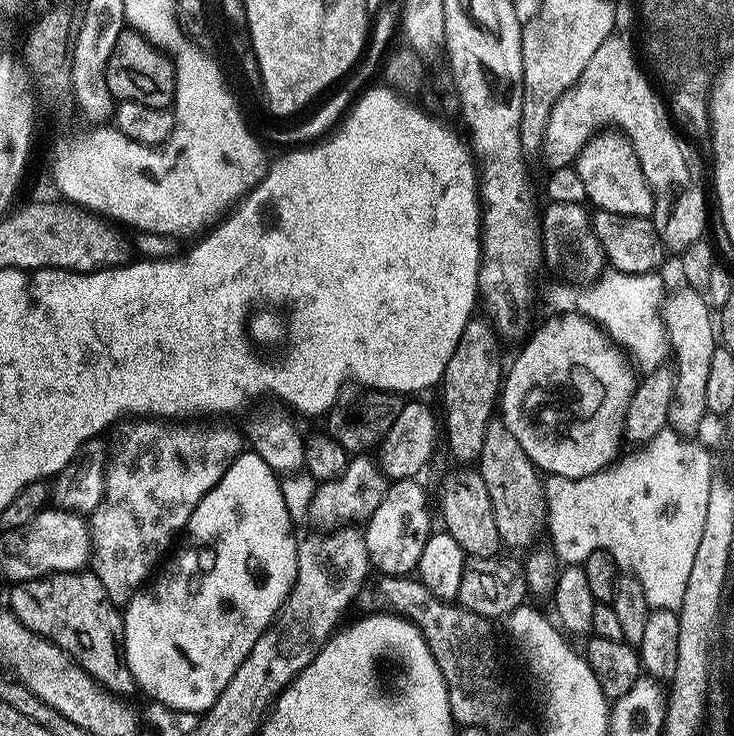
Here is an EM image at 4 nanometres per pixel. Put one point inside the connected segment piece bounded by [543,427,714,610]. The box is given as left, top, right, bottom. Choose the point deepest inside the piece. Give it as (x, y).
(647, 512)

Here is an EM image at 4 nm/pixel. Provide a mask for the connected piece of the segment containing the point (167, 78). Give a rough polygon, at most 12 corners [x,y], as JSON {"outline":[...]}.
{"outline":[[142,33],[110,50],[117,101],[171,109],[176,65]]}

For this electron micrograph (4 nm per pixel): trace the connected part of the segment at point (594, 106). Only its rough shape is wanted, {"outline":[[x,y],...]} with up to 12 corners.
{"outline":[[609,36],[550,110],[549,169],[601,126],[632,141],[661,244],[705,235],[708,204],[665,101]]}

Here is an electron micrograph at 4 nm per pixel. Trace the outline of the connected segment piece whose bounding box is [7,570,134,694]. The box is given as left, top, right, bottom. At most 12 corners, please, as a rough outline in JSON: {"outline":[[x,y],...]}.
{"outline":[[91,571],[21,580],[7,607],[117,694],[124,618]]}

